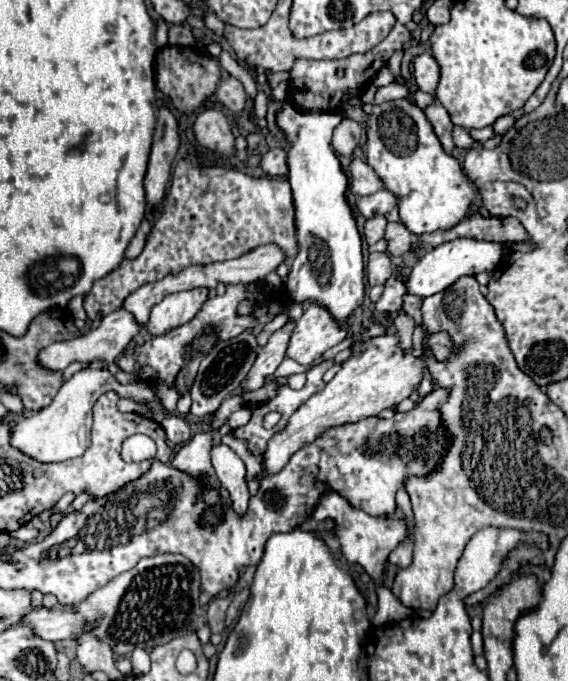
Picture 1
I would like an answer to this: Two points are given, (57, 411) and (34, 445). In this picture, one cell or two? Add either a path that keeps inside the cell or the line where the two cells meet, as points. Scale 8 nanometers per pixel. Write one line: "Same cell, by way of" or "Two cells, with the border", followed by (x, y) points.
Same cell, by way of (45, 435)

